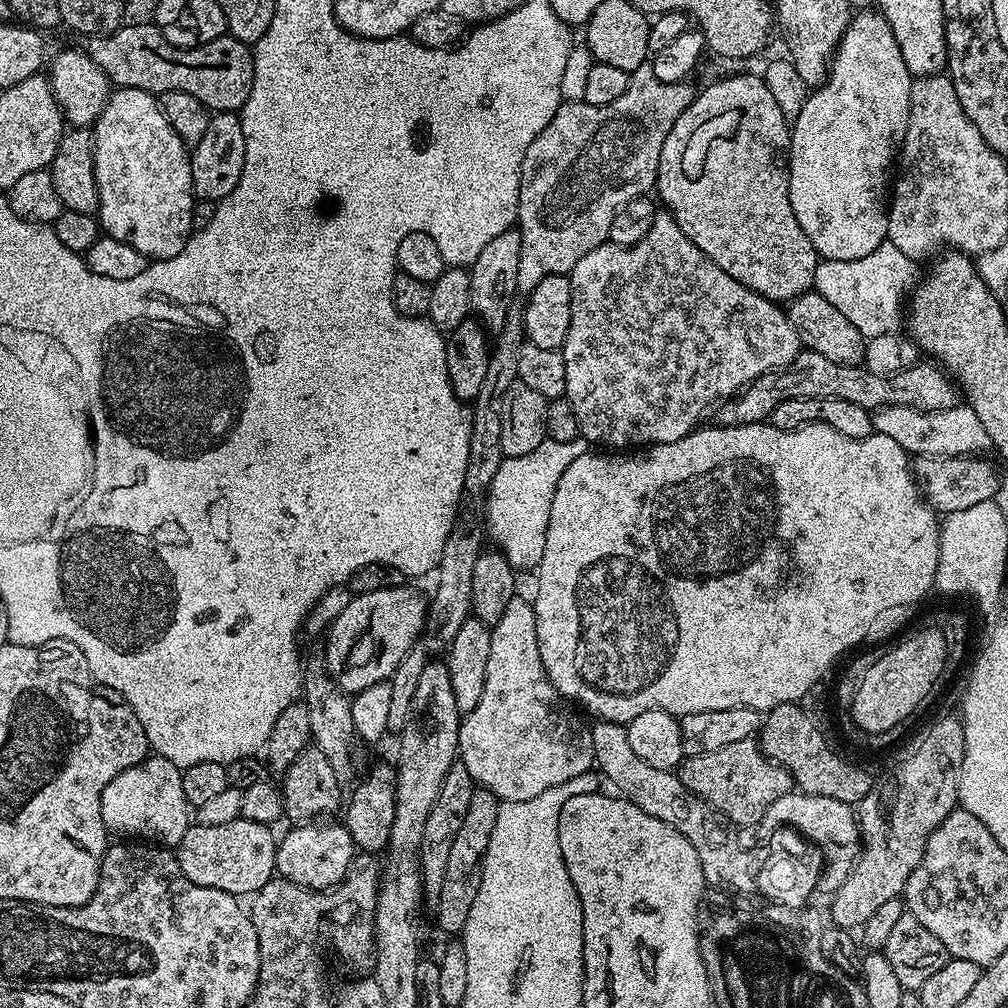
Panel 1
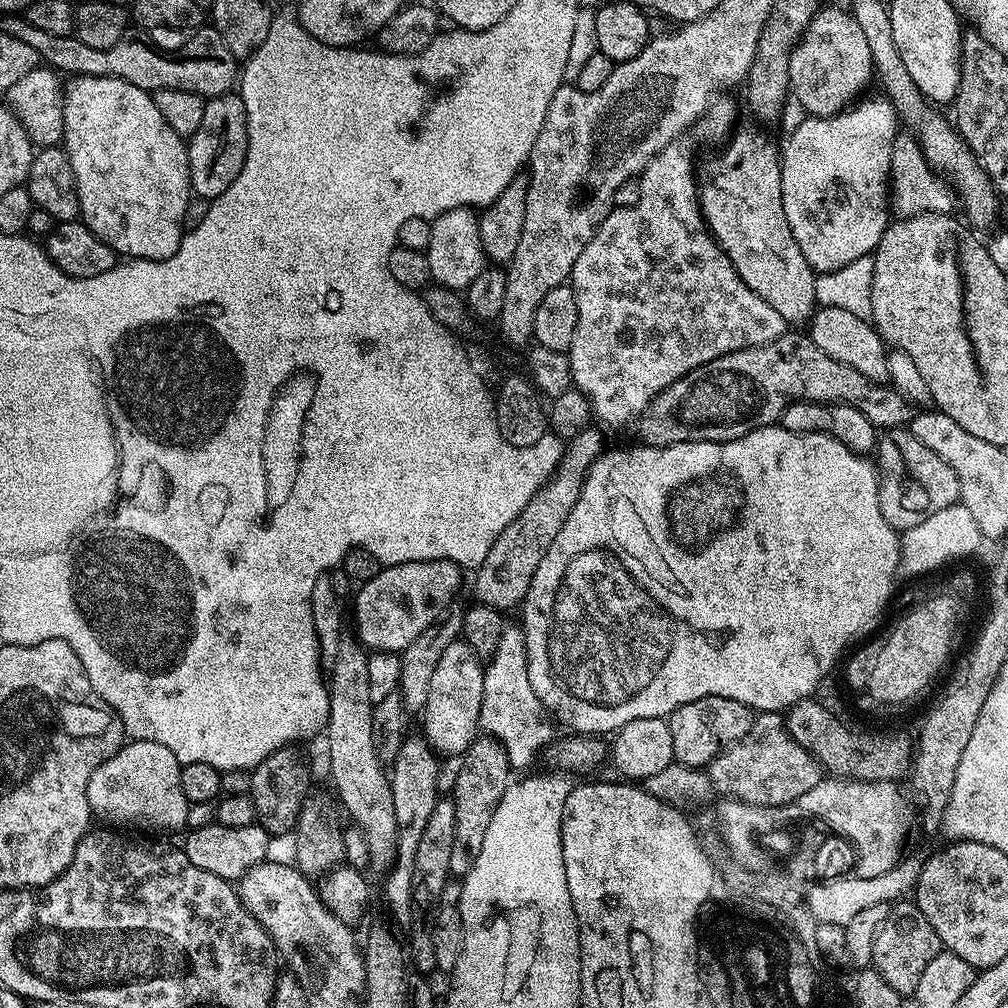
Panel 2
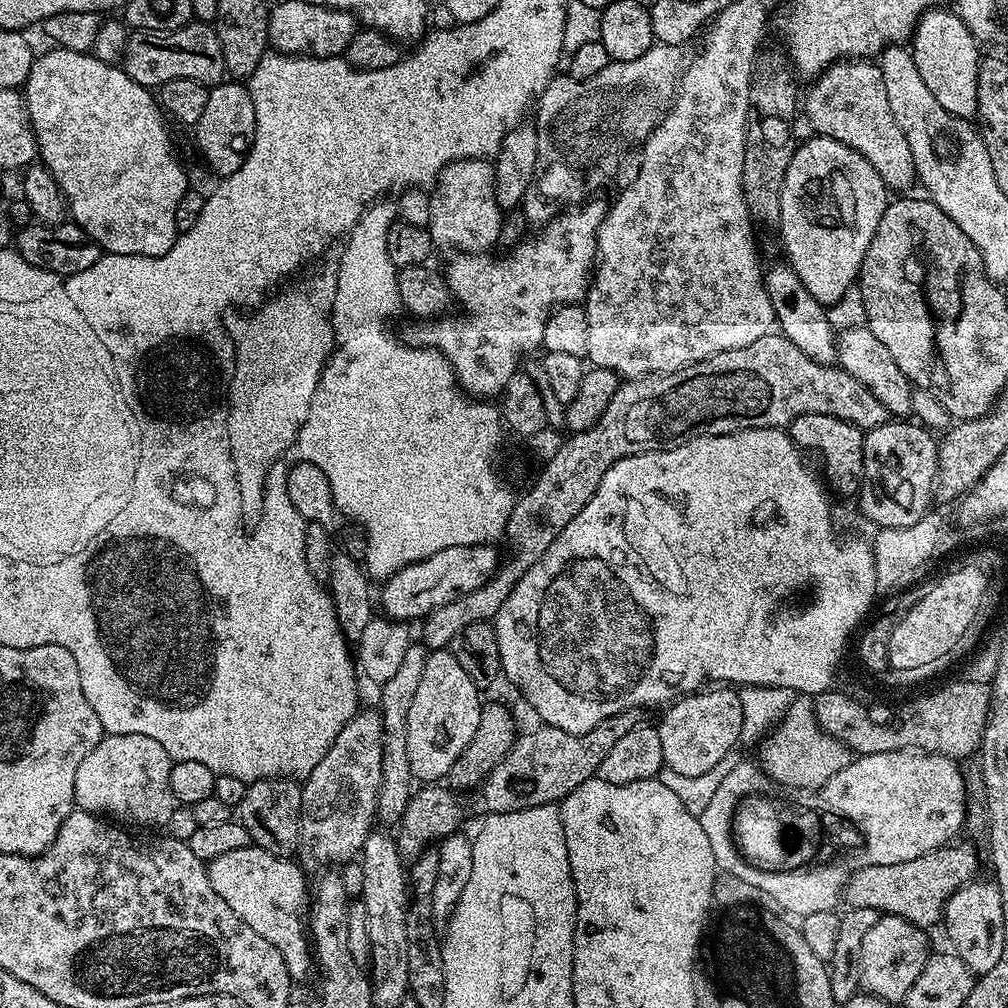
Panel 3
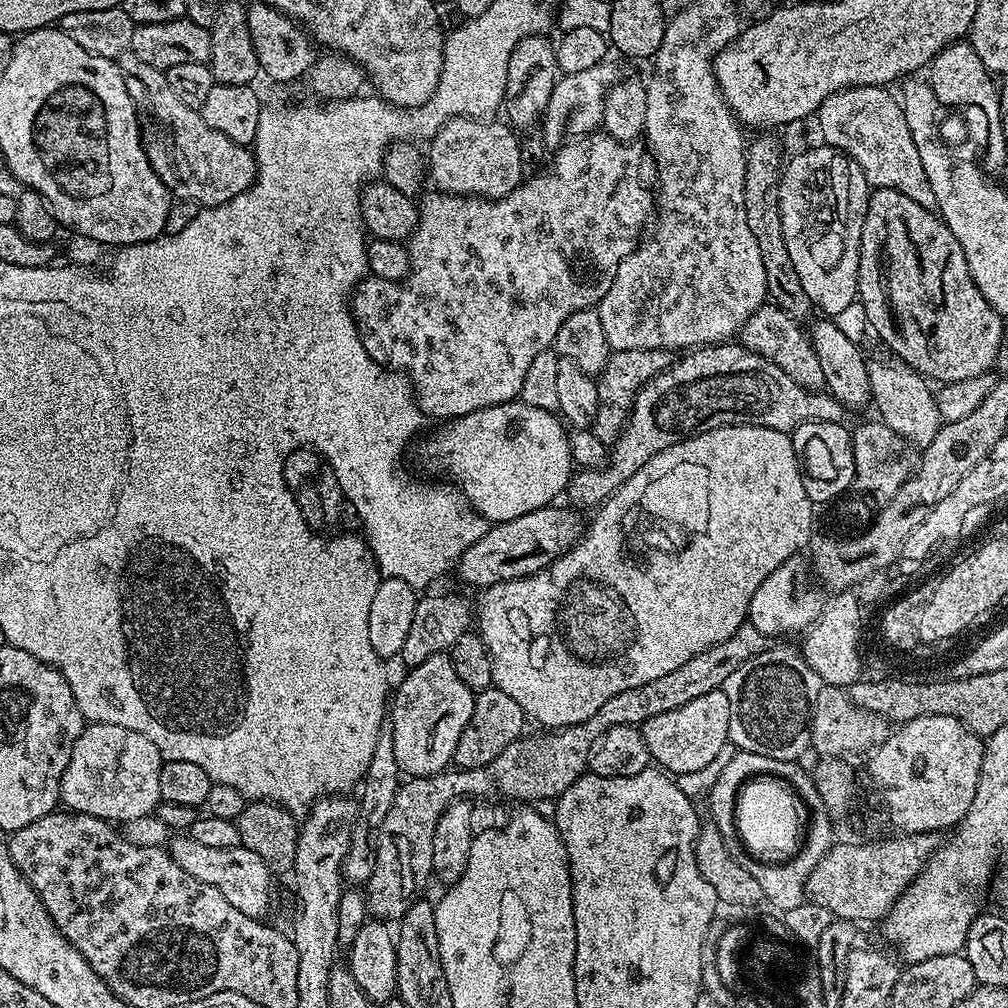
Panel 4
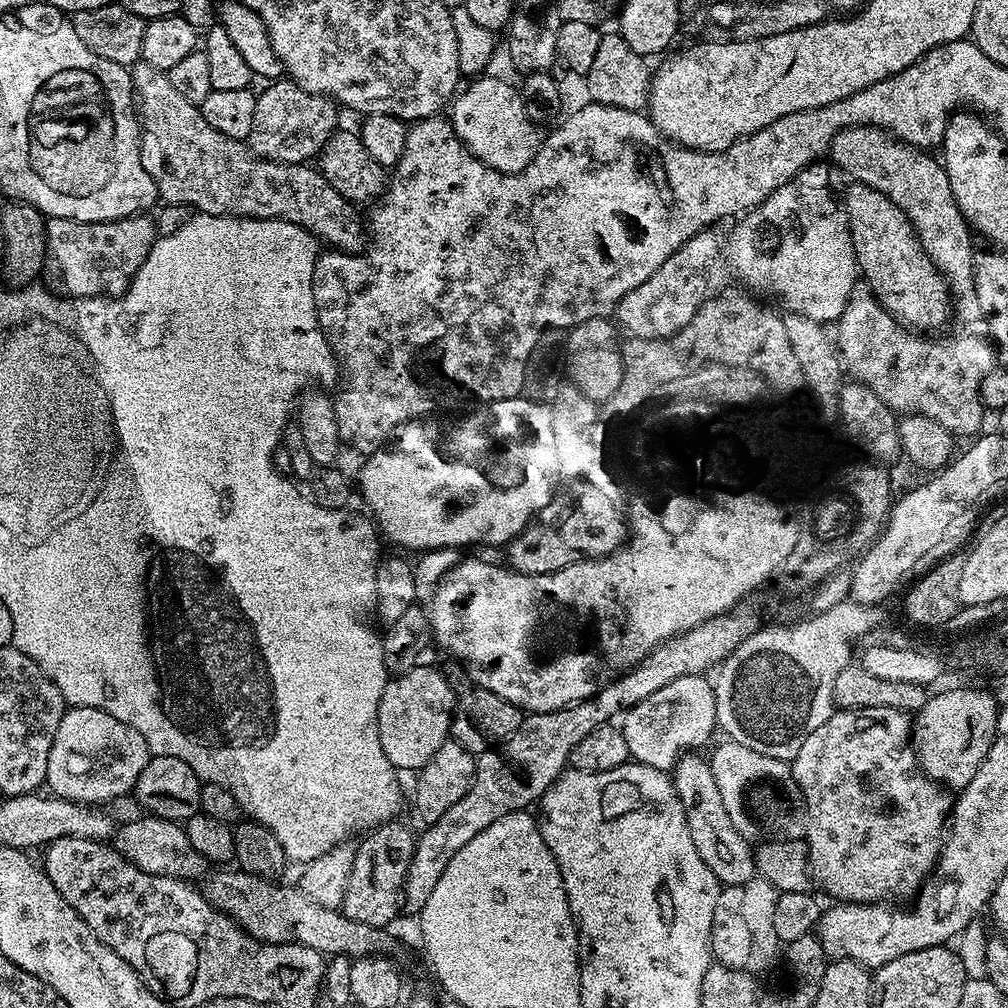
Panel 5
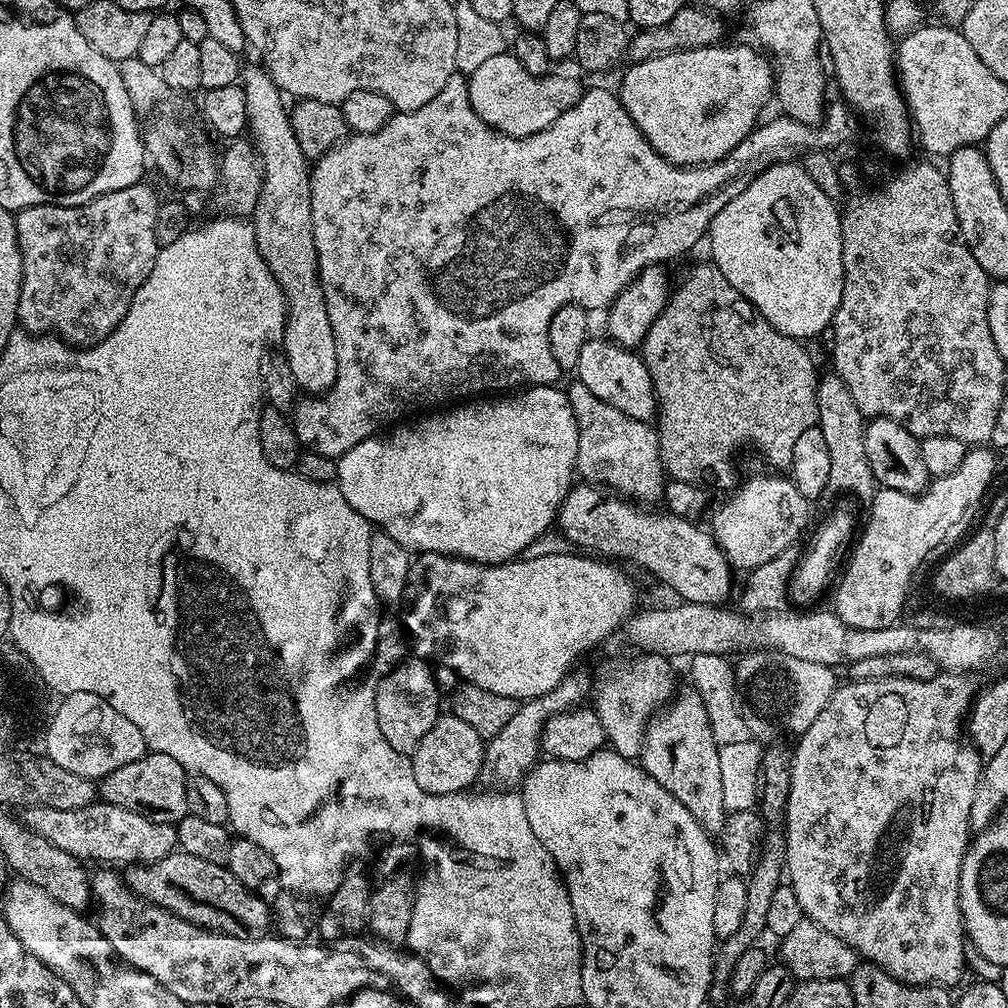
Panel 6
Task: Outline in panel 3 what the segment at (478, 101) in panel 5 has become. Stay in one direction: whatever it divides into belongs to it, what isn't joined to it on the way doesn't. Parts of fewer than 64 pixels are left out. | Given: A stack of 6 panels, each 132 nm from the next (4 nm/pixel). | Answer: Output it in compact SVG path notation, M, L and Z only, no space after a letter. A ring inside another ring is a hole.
M487 159L456 160L440 172L430 192L428 233L437 249L453 248L453 253L487 253L499 245L505 213L498 206L494 188L495 167Z

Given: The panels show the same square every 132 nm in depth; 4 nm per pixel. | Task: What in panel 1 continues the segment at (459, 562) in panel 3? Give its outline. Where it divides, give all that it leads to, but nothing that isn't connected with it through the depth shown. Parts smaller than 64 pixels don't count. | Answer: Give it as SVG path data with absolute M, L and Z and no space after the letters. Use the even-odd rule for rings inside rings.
M403 583L397 588L383 588L353 595L346 610L343 610L327 629L328 649L322 652L322 657L332 680L344 693L365 692L378 682L391 681L393 674L398 670L398 662L402 662L402 658L406 658L408 651L417 647L426 628L429 601L425 593L423 596L418 589L408 587L407 583Z

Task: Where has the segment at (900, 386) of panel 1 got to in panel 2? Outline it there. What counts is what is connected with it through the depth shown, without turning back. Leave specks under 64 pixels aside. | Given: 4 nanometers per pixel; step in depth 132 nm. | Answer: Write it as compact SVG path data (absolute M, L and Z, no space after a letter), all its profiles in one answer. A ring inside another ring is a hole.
M788 330L774 342L763 344L760 348L743 348L738 352L726 354L671 384L665 392L660 392L652 400L647 412L639 417L640 436L644 439L641 441L653 448L665 448L678 442L736 440L740 436L750 434L756 428L773 427L786 410L786 406L799 400L854 406L854 410L862 410L862 414L866 414L866 418L870 418L870 422L878 430L911 425L918 411L917 405L912 404L897 388L887 382L876 384L870 378L866 378L866 374L858 374L854 366L846 366L830 358L826 350L814 346L811 335L804 333L803 336L800 332L803 331Z

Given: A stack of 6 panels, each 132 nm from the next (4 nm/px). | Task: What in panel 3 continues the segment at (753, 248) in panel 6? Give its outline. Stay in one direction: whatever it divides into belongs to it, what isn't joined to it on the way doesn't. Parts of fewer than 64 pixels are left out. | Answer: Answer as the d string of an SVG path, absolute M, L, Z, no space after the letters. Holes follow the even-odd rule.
M817 134L797 147L796 152L790 158L790 166L786 166L786 182L782 182L782 206L780 207L778 233L780 232L781 238L784 239L784 252L788 255L787 263L798 274L798 278L802 278L802 286L806 286L806 290L810 290L810 294L814 294L814 298L818 298L820 304L827 306L838 302L838 298L842 298L842 294L846 294L857 283L860 267L866 258L866 250L870 246L870 238L874 238L874 230L878 230L878 222L882 222L882 214L888 209L889 203L890 190L882 182L878 170L874 170L874 166L870 166L870 162L866 162L862 154L850 150L850 146L834 138L826 138Z

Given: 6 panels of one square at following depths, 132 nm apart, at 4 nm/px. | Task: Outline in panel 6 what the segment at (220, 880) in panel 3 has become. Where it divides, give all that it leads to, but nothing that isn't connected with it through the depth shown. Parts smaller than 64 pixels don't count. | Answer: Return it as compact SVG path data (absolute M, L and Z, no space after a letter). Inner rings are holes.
M103 802L82 806L82 810L50 810L46 806L34 806L23 809L22 819L27 828L42 834L46 842L54 842L58 850L66 850L66 854L81 862L100 860L96 862L108 866L152 864L178 848L173 825L150 822L150 818L134 814L134 810L122 810L122 806Z

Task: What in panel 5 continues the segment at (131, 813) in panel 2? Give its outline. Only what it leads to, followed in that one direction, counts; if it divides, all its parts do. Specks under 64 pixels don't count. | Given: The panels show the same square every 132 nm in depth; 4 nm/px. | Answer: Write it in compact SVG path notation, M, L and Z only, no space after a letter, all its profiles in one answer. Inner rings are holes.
M69 707L64 713L62 722L54 734L48 759L48 779L46 788L51 795L60 796L63 800L73 800L79 804L93 806L107 805L109 800L129 795L135 789L138 776L146 770L150 753L146 738L138 734L126 722L118 722L114 714L106 714L101 708Z

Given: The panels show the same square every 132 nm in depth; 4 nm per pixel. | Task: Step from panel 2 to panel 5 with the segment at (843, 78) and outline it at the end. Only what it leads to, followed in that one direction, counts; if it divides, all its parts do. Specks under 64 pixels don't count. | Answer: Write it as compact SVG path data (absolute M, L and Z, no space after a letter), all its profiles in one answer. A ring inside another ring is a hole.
M867 124L839 132L832 139L830 149L831 163L833 165L836 163L846 175L852 176L848 178L886 194L890 202L894 202L908 215L920 245L944 276L951 291L954 305L952 333L945 340L931 340L928 337L931 335L909 330L877 302L875 292L866 283L857 282L846 302L846 310L842 310L834 336L838 341L847 371L854 372L855 379L870 390L874 390L874 394L878 394L878 398L882 398L882 402L886 402L886 406L890 406L893 412L934 418L934 422L938 422L938 426L946 426L946 430L951 432L953 437L972 438L985 427L983 424L986 409L980 401L980 387L982 378L986 378L986 374L990 374L994 366L998 348L988 335L988 327L984 325L982 306L978 306L978 294L974 286L977 253L972 252L974 233L969 228L968 220L962 214L962 210L958 210L954 202L954 194L950 190L950 178L943 163L932 156L935 155L929 154L925 149L910 146L904 140L897 140L892 133L884 132L880 128L870 128Z

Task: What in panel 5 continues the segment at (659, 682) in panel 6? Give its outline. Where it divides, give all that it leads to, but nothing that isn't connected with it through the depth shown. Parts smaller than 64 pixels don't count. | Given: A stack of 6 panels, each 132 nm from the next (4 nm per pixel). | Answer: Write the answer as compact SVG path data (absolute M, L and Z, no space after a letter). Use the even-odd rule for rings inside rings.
M704 674L676 678L638 701L623 713L622 720L629 757L635 763L671 773L680 757L689 755L693 750L700 750L711 738L712 731L717 731L713 681Z

